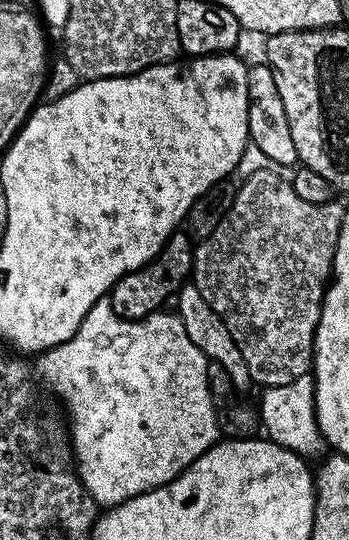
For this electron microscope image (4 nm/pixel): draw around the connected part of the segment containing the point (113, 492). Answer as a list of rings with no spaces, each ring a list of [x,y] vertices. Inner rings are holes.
[[[110,297],[99,298],[77,332],[52,350],[43,351],[38,359],[44,380],[71,413],[69,437],[79,478],[91,499],[103,508],[172,482],[197,456],[215,445],[221,434],[215,399],[209,392],[209,359],[189,340],[178,316],[163,313],[138,320],[122,318],[113,312]]]

